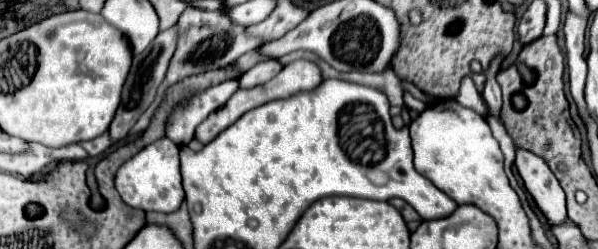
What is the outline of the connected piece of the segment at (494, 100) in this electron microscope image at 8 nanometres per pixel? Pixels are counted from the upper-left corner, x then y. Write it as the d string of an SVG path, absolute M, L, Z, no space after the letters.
M495 57L489 71L486 71L486 83L482 96L489 107L489 113L501 121L501 108L502 108L502 92L499 84L496 81L497 71L499 71L501 59Z

